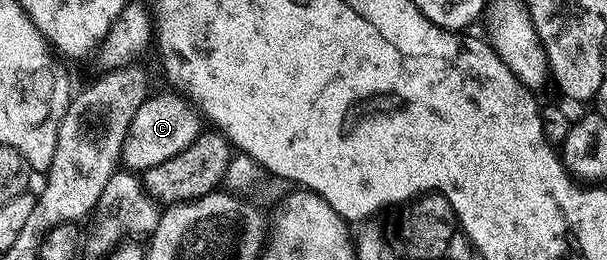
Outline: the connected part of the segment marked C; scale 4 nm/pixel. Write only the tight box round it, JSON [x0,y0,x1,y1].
[120,94,201,173]

